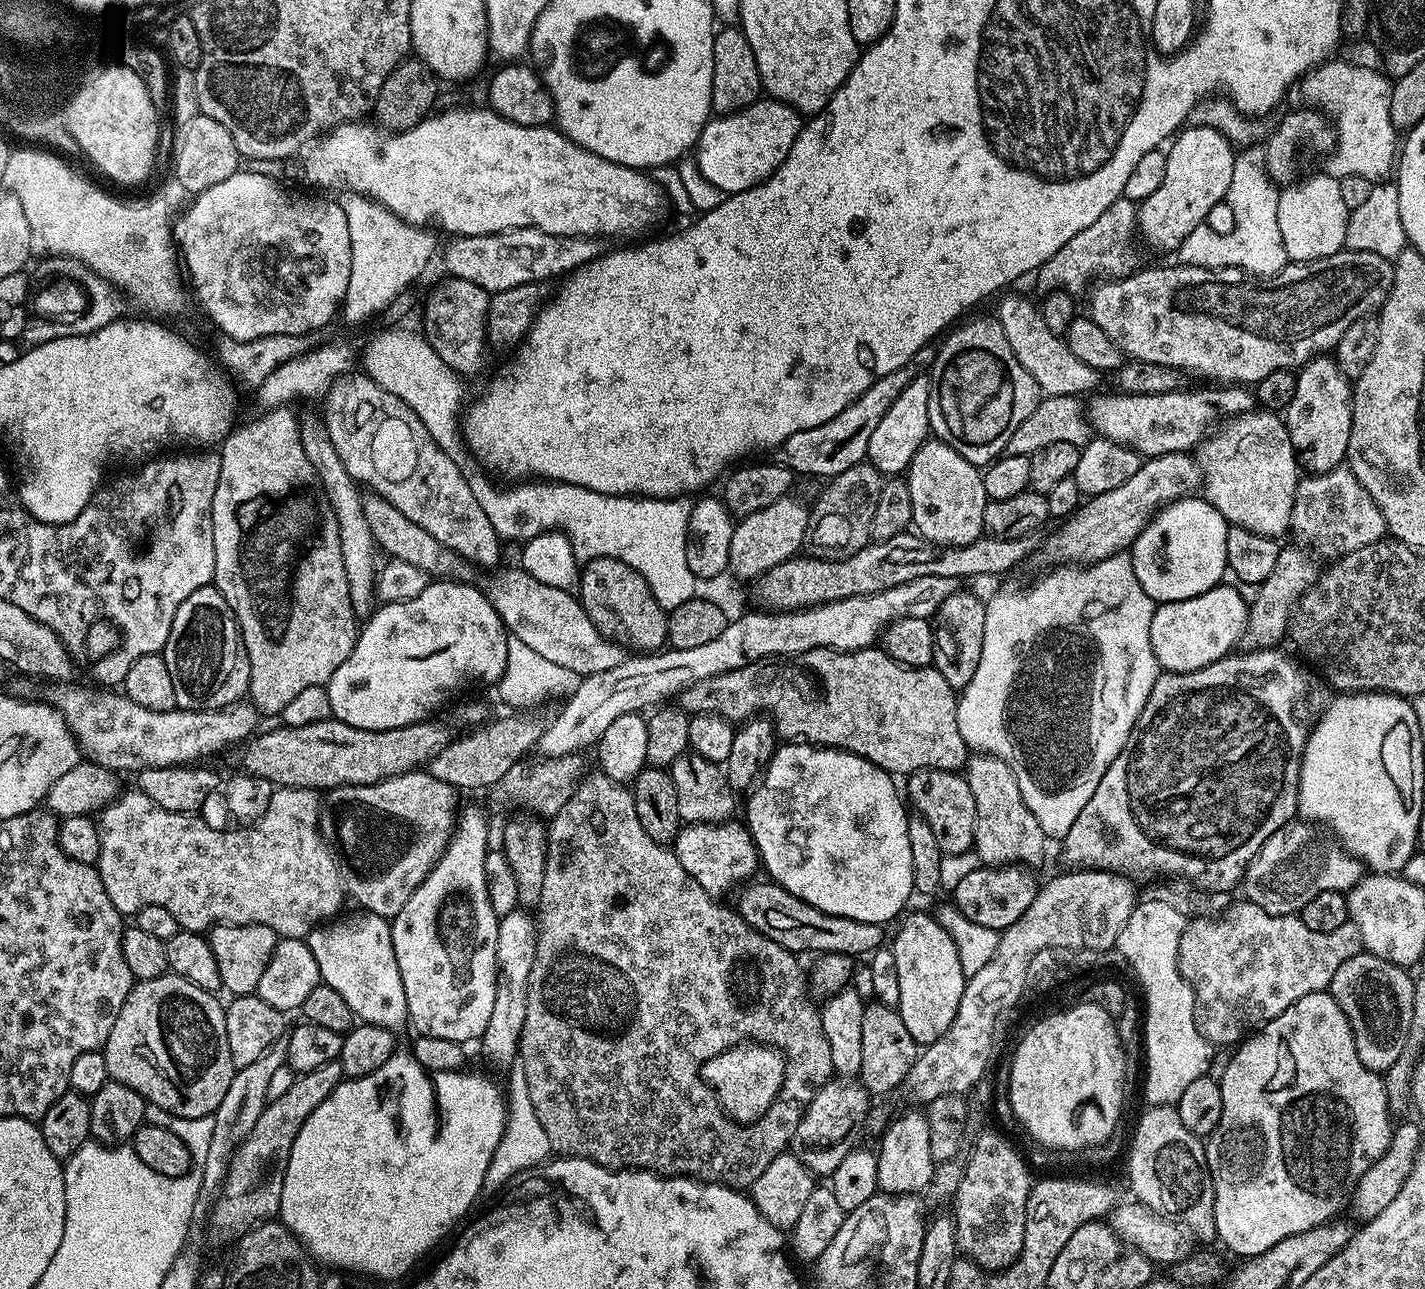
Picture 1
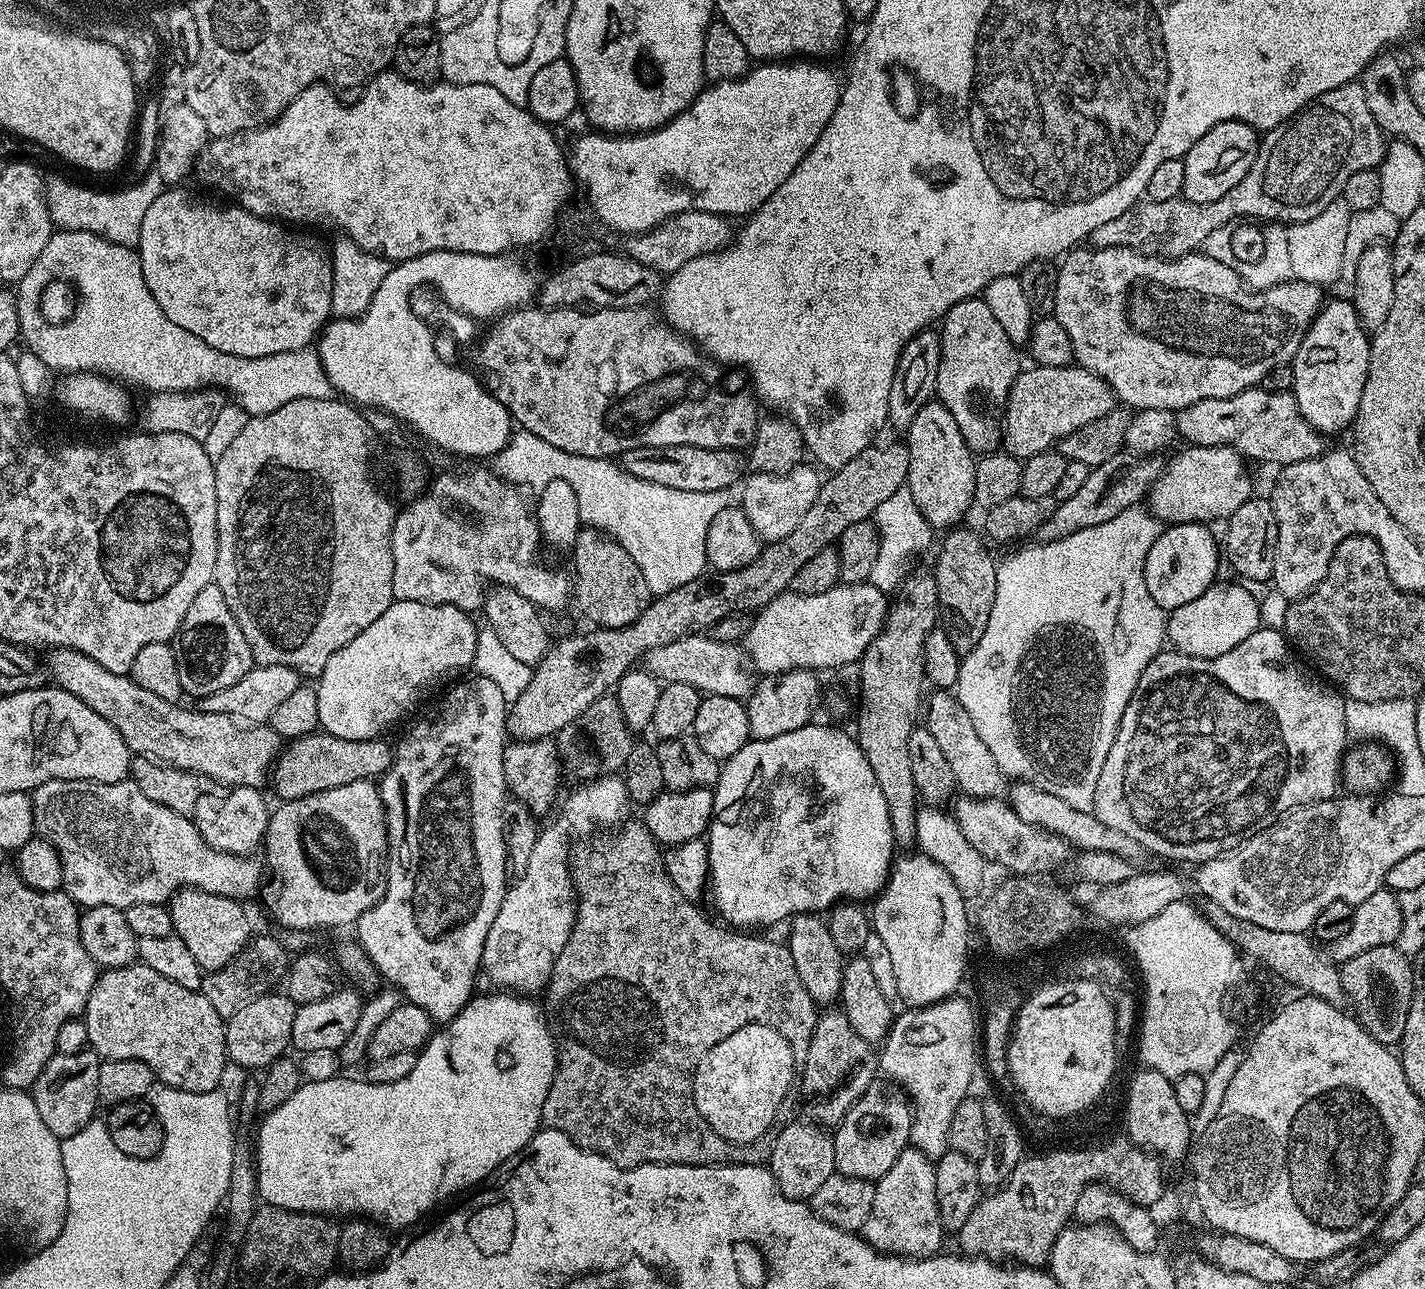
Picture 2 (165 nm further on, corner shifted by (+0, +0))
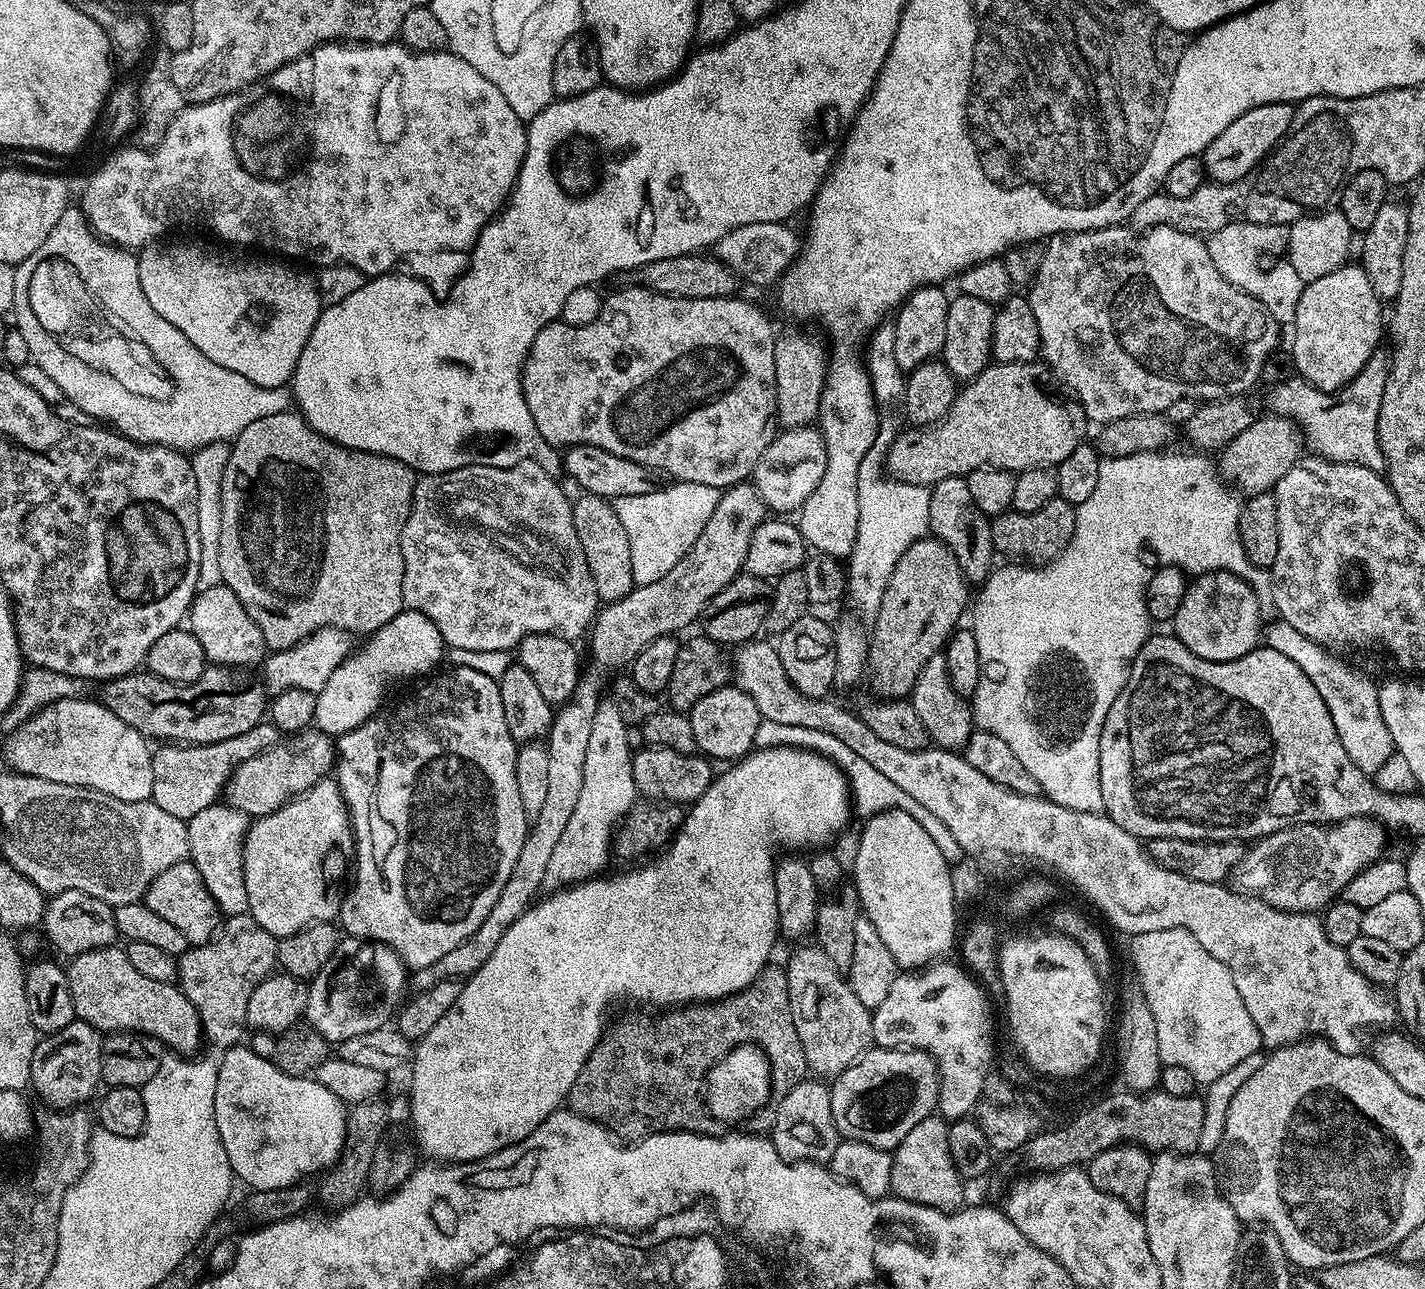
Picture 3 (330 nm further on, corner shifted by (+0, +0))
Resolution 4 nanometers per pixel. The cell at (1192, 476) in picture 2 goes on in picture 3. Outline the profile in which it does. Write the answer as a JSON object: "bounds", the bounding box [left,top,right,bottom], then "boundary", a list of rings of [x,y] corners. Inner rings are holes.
{"bounds":[1218,414,1302,497],"boundary":[[[1264,414],[1261,420],[1260,417],[1253,419],[1252,424],[1246,426],[1238,438],[1231,440],[1219,456],[1218,467],[1225,481],[1245,497],[1257,496],[1272,492],[1282,474],[1286,474],[1286,470],[1290,470],[1301,459],[1302,437],[1299,428],[1287,416]]]}

